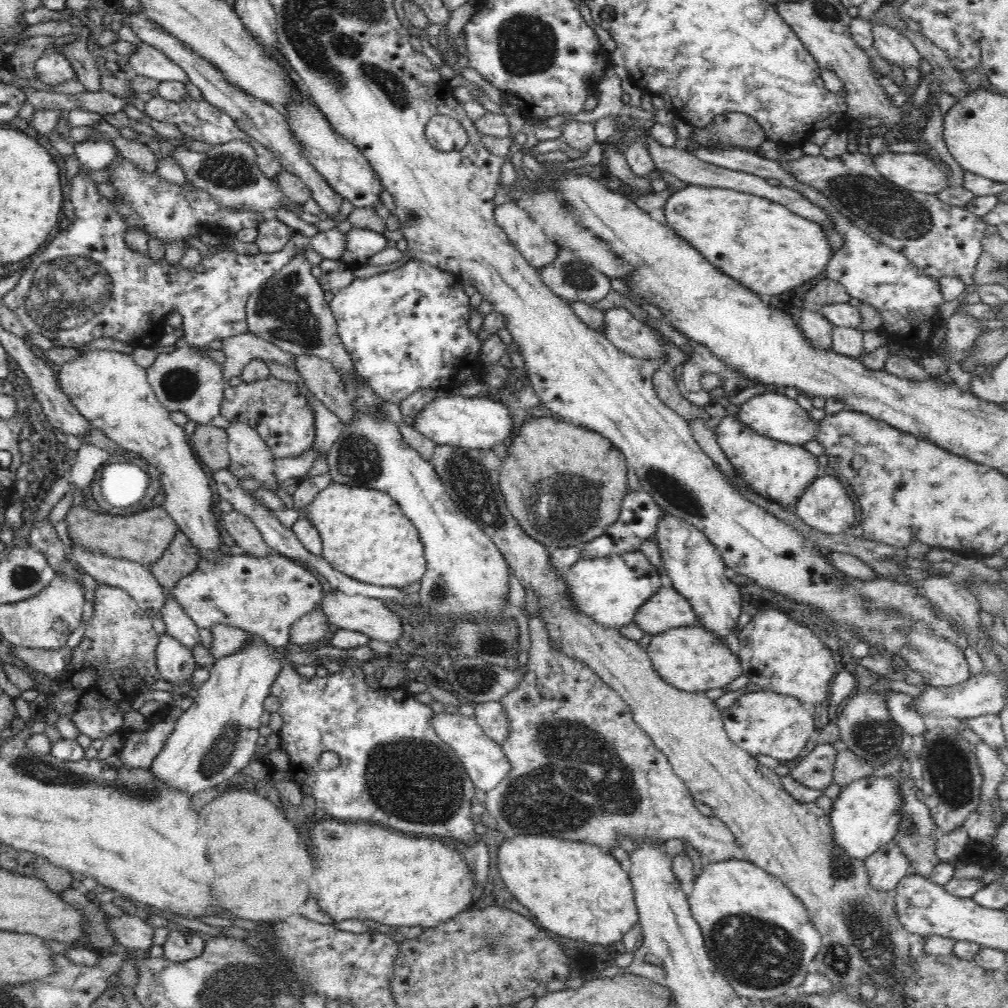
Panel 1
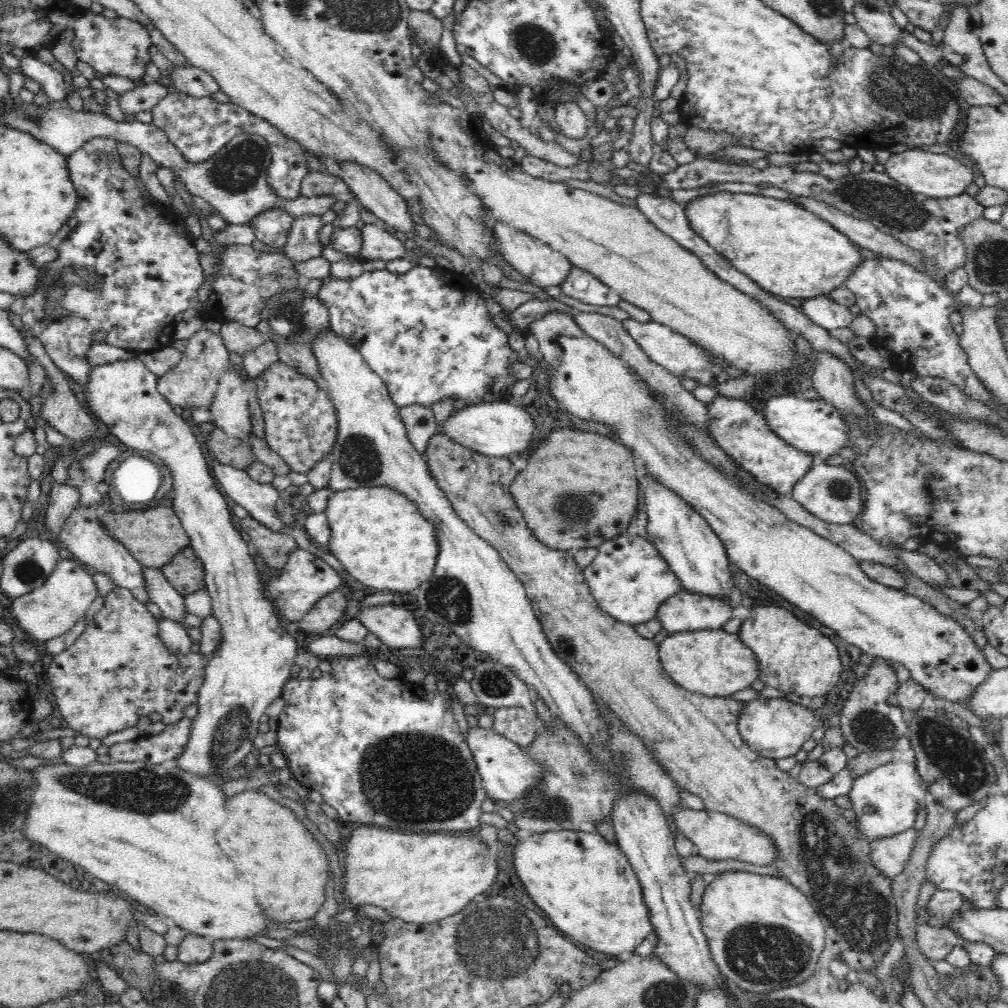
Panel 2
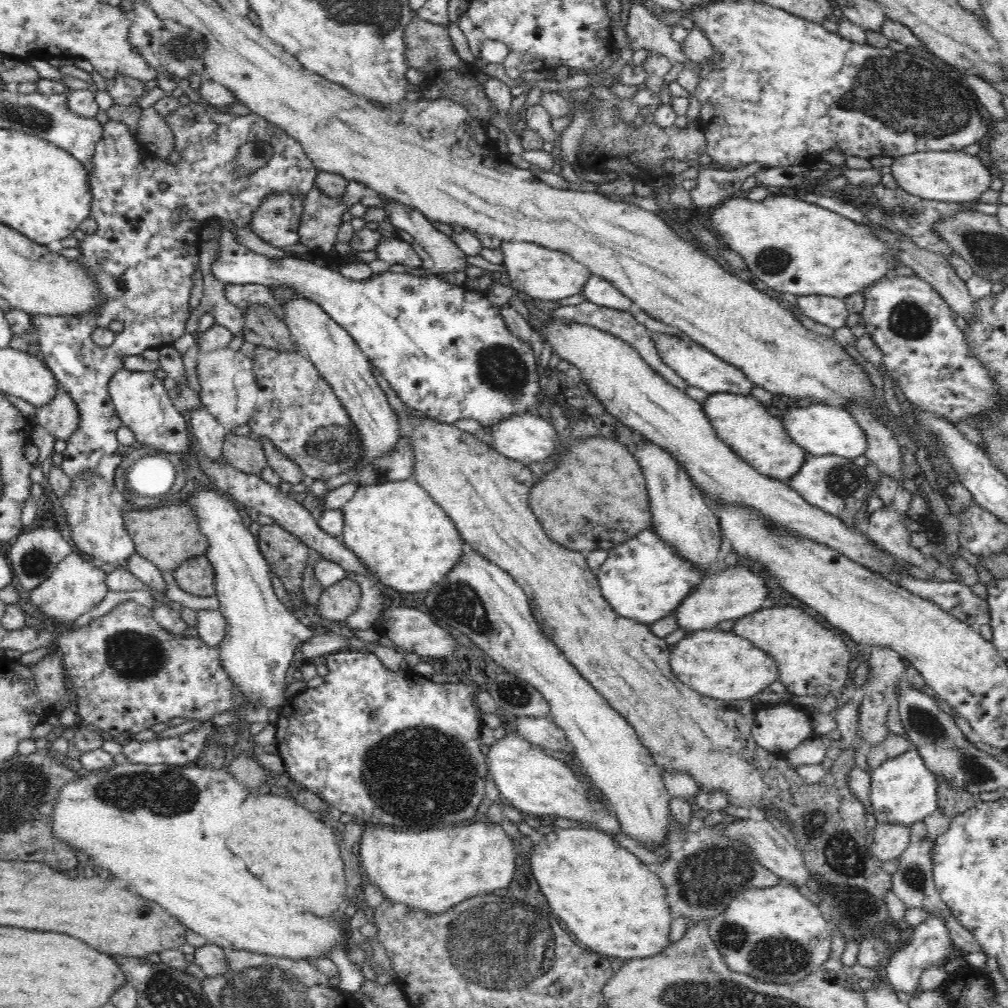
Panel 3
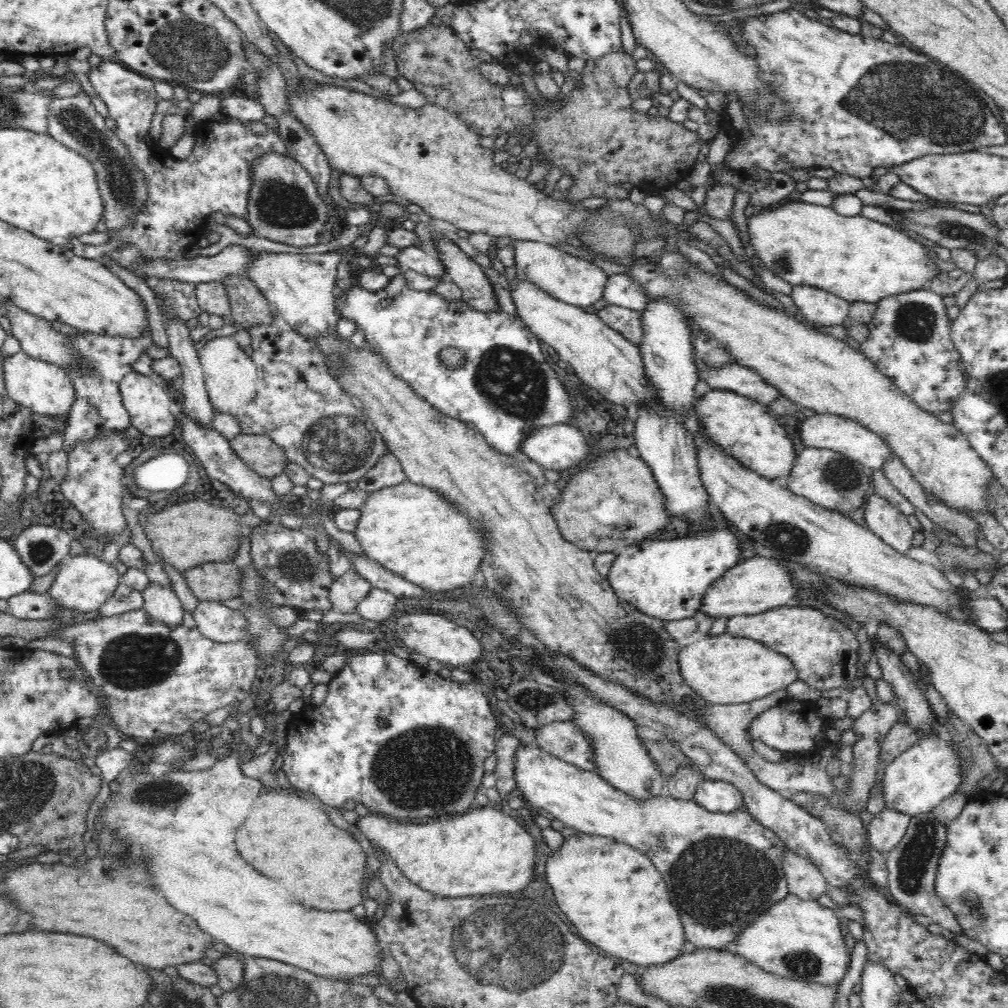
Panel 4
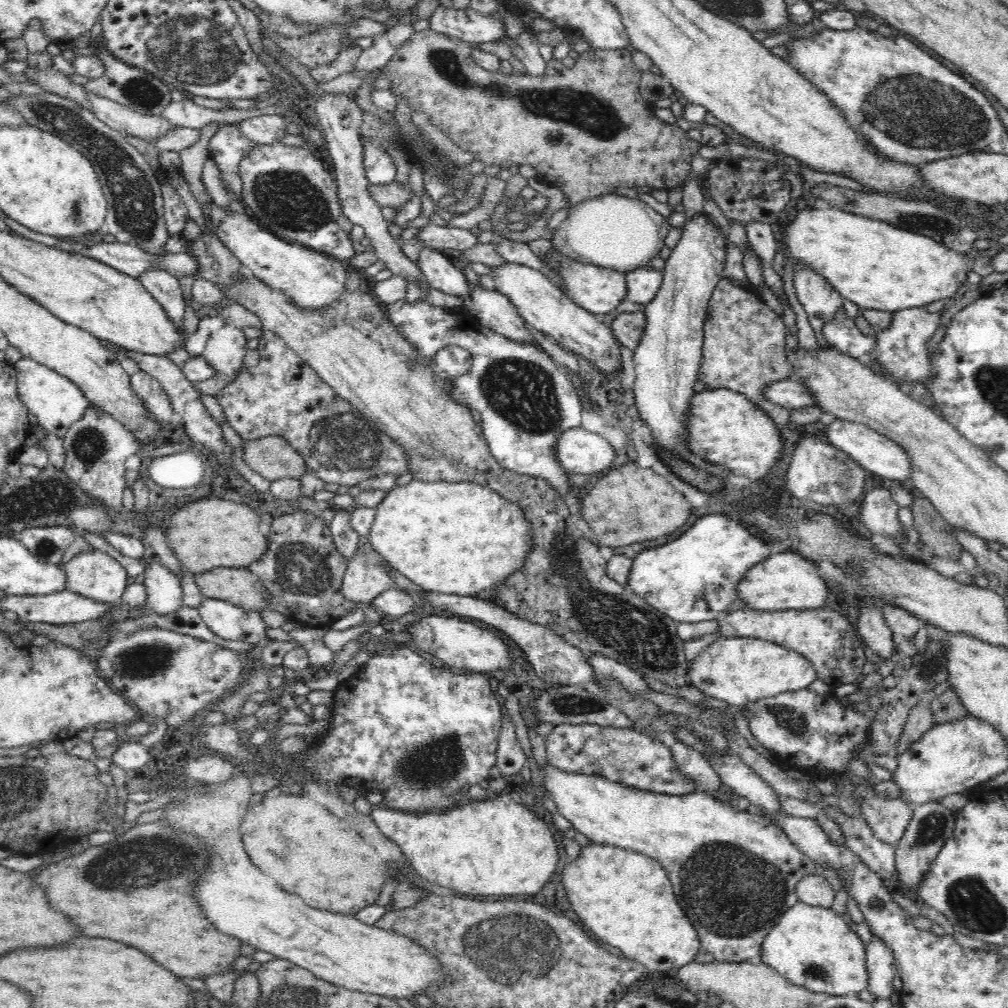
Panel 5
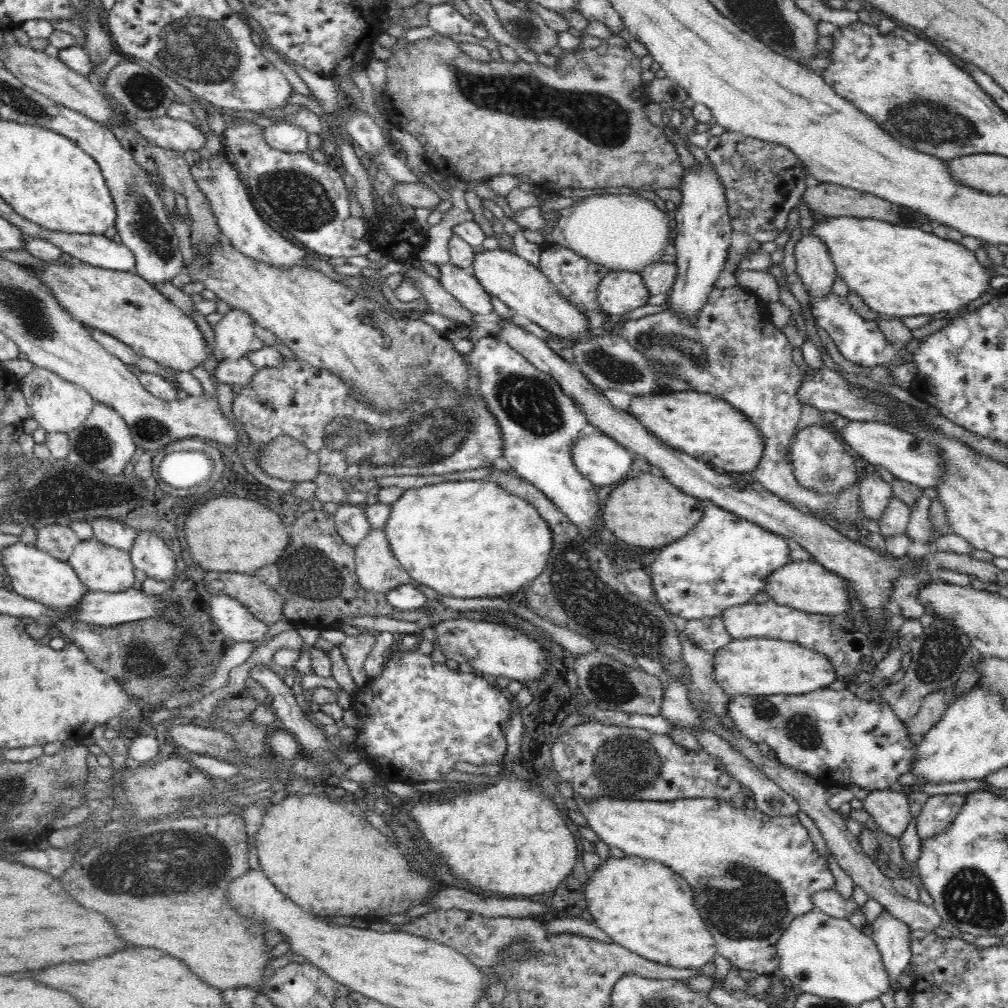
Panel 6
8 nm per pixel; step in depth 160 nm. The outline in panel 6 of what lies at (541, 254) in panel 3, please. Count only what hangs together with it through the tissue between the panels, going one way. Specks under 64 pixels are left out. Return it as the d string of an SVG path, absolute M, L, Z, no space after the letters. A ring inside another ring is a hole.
M608 271L607 275L600 281L597 290L597 301L603 312L607 314L623 315L635 308L646 305L651 294L645 287L642 275L630 271Z

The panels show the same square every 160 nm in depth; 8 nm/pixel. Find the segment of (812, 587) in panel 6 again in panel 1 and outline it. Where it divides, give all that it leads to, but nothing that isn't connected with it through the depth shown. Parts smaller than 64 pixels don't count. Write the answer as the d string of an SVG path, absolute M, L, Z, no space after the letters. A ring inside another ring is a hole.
M671 585L660 587L636 611L635 622L644 633L655 635L671 628L698 625L691 604Z

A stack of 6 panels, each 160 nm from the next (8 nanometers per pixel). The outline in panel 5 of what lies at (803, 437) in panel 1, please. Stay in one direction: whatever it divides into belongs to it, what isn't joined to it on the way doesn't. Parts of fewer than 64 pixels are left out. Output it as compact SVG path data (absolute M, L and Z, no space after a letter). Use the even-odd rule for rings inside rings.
M837 419L826 426L824 435L830 444L849 454L863 469L873 472L878 480L888 478L897 484L910 477L911 464L906 451L899 444L866 425Z

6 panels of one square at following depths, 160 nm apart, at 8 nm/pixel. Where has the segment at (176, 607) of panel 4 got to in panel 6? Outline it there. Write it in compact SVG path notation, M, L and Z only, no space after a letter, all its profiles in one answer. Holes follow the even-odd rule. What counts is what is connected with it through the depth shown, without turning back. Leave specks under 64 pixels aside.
M138 531L132 546L131 561L135 568L146 572L147 578L166 581L176 576L176 558L170 545L163 538L148 532Z

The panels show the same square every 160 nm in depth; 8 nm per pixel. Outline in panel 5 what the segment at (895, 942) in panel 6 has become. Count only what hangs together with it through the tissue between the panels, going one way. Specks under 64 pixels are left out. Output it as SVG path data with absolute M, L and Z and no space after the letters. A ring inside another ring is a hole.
M872 936L870 944L866 945L866 971L868 971L868 991L875 996L875 1000L888 1000L897 998L894 980L897 975L897 966L892 951L875 936Z

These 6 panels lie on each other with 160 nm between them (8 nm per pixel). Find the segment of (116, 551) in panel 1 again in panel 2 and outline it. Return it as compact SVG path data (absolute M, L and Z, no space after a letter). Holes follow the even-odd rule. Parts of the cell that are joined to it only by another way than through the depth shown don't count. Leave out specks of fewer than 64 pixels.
M154 508L146 512L106 512L99 516L101 525L118 542L121 542L136 560L146 568L160 569L164 564L184 547L191 544L181 520L176 516L172 508Z

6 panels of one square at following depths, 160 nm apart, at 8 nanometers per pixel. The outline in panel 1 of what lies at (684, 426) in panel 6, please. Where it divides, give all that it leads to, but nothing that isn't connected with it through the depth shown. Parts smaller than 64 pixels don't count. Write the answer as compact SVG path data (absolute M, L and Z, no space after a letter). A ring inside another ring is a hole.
M735 415L726 416L714 423L718 444L736 474L752 487L754 493L777 503L782 508L794 507L800 496L804 495L820 475L821 468L817 456L809 453L802 445L788 444L761 436L740 423Z

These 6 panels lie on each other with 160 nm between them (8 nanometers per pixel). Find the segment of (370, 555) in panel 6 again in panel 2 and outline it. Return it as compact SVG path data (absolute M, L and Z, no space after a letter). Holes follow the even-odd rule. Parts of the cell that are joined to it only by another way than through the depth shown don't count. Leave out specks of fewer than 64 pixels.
M338 589L324 596L303 619L300 619L300 633L305 635L322 635L329 633L330 628L347 613L351 599L346 592Z

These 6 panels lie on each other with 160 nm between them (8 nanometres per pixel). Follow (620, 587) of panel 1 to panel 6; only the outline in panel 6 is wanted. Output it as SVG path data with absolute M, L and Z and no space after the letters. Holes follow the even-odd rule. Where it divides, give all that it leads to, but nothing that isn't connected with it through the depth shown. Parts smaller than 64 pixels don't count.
M713 504L704 509L696 526L683 537L660 548L655 559L649 559L644 567L651 578L657 602L669 614L687 621L700 620L706 616L722 616L727 608L750 602L752 596L763 591L767 576L790 561L790 548L784 539Z

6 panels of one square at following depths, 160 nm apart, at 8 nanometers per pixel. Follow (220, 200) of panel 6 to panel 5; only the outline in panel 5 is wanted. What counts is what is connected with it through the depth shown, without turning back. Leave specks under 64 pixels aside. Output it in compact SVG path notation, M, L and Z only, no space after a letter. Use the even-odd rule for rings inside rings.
M234 206L215 235L252 274L274 290L281 290L296 308L322 310L330 306L345 290L345 262L302 245L289 243L262 228L242 206Z

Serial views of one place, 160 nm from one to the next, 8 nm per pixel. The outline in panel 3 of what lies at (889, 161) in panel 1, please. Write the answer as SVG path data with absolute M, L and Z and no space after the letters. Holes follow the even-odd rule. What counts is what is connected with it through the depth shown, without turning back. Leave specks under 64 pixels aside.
M963 151L914 152L894 158L889 169L900 188L926 200L944 202L970 202L979 200L980 194L990 190L994 179L990 170L978 156Z

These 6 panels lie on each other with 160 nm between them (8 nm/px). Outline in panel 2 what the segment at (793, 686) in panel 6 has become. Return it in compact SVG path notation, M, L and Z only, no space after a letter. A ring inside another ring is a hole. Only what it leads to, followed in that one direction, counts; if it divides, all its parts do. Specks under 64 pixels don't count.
M706 629L700 631L676 632L659 643L659 657L669 677L689 692L706 696L728 697L735 692L750 687L759 675L759 664L753 650L750 650L739 635L730 635L723 629Z

